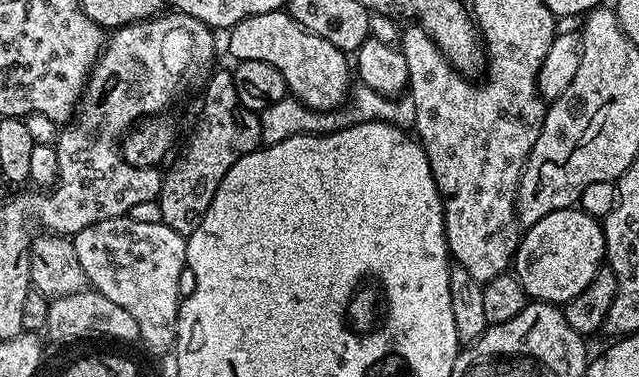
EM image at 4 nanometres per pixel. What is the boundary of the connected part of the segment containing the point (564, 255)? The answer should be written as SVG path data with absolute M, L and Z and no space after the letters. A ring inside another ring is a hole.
M580 207L553 211L553 215L526 226L515 250L513 273L531 301L562 307L589 287L604 264L606 251L600 218L591 217Z

